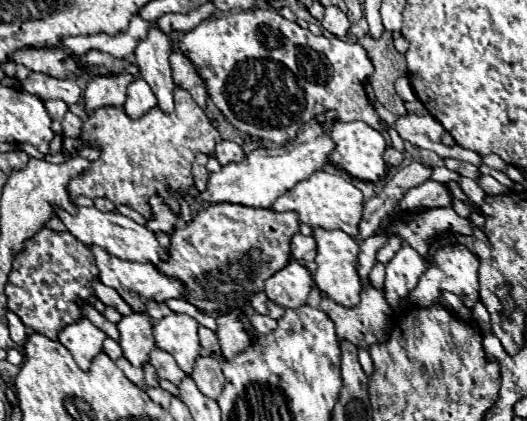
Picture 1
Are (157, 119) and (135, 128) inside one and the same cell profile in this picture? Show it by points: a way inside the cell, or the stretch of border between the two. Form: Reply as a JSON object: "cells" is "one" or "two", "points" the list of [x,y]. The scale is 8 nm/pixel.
{"cells":"one","points":[[143,123]]}

